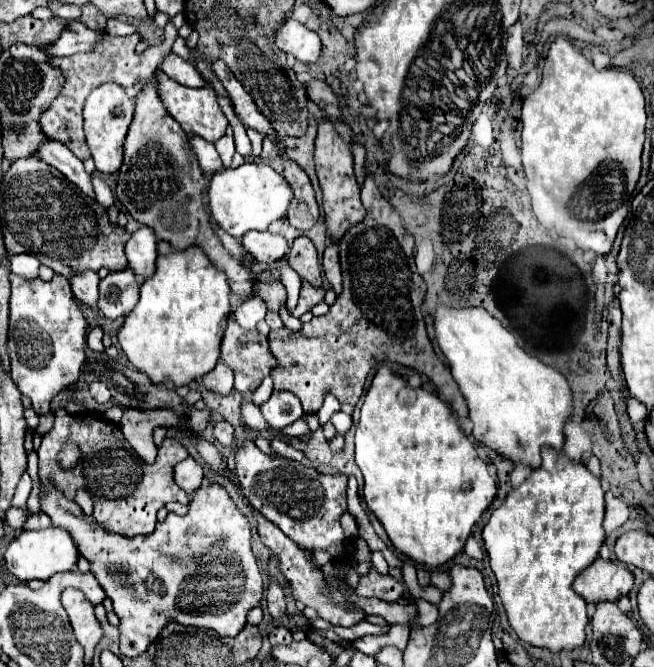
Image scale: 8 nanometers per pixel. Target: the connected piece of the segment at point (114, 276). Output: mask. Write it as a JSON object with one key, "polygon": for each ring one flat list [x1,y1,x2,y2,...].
{"polygon":[[132,268,110,272,100,280,100,310,104,316,126,316,138,302,140,282]]}

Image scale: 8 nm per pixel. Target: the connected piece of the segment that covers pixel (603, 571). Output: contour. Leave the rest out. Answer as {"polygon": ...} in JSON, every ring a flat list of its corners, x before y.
{"polygon":[[596,558,572,584,574,592,580,594,586,602,618,600,628,594,634,584,634,574,624,566,612,560]]}

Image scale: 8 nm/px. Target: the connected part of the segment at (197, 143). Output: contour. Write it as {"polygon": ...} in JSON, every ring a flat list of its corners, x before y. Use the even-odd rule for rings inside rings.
{"polygon":[[192,136,190,148,192,148,192,152,194,152,194,156,196,156,196,160,198,160,198,164,200,164,202,172,204,172,204,176,212,176,212,174,216,174,216,172,220,172,224,168,214,144,202,140,200,136]]}

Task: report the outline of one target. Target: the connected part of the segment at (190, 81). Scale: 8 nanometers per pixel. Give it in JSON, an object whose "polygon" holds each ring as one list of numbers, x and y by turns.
{"polygon":[[172,52,166,56,166,60,162,62,160,68,166,76,170,76,172,80,176,80,182,86,192,86,192,88,204,86,204,80,202,80,200,72,190,62,186,62,184,58,180,58]]}

